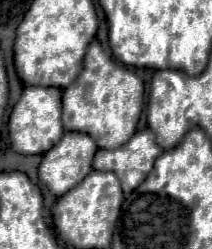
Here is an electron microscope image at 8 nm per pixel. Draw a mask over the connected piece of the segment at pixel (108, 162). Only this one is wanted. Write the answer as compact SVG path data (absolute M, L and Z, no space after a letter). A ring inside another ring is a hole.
M144 130L136 132L130 142L118 150L98 150L94 156L94 170L112 170L118 176L124 194L130 194L146 180L158 154L160 148L154 144L154 134Z

